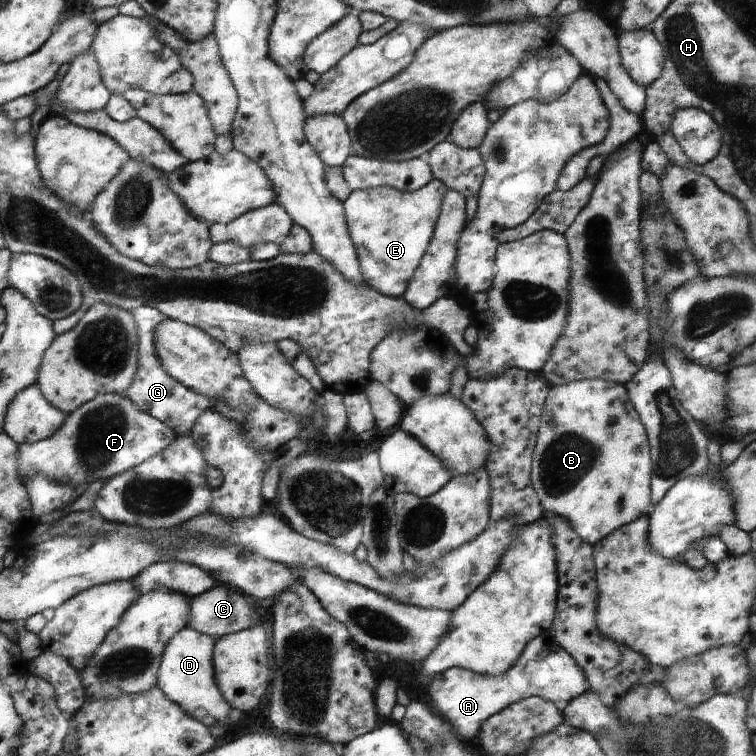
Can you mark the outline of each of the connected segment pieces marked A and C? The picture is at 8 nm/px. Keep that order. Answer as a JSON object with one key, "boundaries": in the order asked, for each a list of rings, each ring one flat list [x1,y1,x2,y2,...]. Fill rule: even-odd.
{"boundaries":[[[549,633,530,640,517,662,504,674,484,676,466,668,454,667,440,672,440,675,435,675,431,680,432,684,428,684,430,706,439,716,452,722,464,742,478,734,478,730,492,715,520,700,540,697,563,706,590,691,591,687,587,674,576,664,575,658]],[[217,583,210,591,190,598,187,627,219,639,222,636,254,626,259,618,260,616,248,604,244,593,228,585]]]}

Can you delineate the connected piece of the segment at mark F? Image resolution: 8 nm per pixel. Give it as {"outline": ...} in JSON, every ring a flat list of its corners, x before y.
{"outline":[[100,393,67,414,66,422,54,435,36,444,21,444,20,472,26,484,27,479,36,474,72,484,76,488,106,483,108,479,122,475,124,471,163,452,176,438,175,429,168,428,163,421,136,408,130,398,118,393]]}

